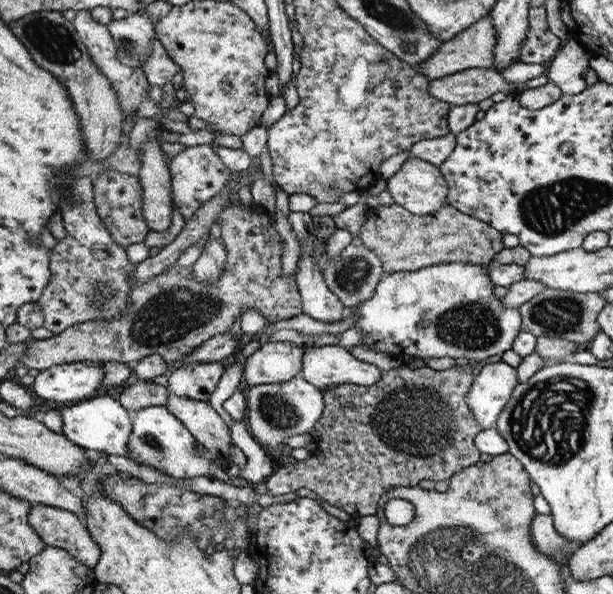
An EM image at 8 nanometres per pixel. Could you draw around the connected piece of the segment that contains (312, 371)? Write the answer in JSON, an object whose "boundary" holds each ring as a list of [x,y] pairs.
{"boundary":[[[340,345],[313,346],[305,349],[300,376],[324,390],[335,385],[372,386],[382,370],[356,358]]]}

